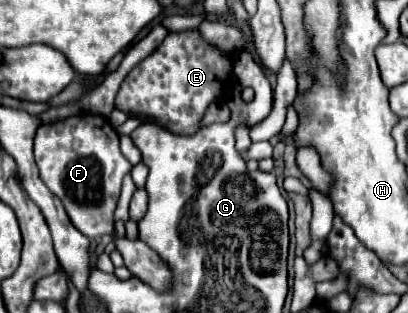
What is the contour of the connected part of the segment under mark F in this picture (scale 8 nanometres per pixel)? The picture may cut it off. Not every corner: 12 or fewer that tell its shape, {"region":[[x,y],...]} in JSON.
{"region":[[77,114],[39,126],[45,186],[87,238],[115,234],[133,168],[111,122]]}

